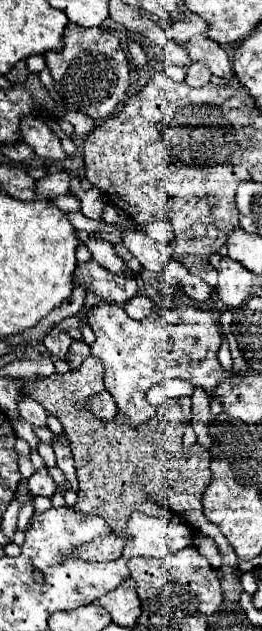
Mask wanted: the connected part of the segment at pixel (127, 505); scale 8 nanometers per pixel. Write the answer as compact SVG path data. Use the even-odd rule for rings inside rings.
M89 356L83 360L81 368L71 370L63 376L59 374L51 374L47 378L37 376L33 388L29 386L29 382L21 380L21 392L37 400L47 412L55 414L63 424L67 436L71 438L77 480L79 480L79 492L77 492L79 500L75 504L75 510L103 516L111 526L111 534L77 546L73 556L93 562L117 560L123 552L127 520L135 510L147 516L175 518L175 522L185 524L189 528L199 524L197 532L213 538L223 558L223 564L219 568L219 580L225 602L239 604L239 598L243 594L239 570L237 570L239 558L215 524L205 520L203 526L201 498L205 486L211 480L211 470L209 470L211 454L199 444L195 444L193 448L183 446L183 414L177 400L167 400L165 404L161 404L153 420L147 420L145 424L141 424L141 428L133 428L125 424L125 420L121 420L121 414L109 420L109 424L101 424L97 416L89 416L89 412L85 412L81 404L85 404L89 396L95 396L97 392L105 390L103 372L105 366L101 364L101 360Z

